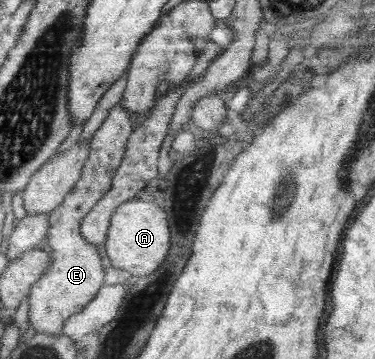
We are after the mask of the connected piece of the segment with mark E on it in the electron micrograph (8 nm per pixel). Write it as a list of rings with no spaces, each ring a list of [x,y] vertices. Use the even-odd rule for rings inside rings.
[[[117,103],[109,111],[105,121],[94,133],[91,141],[91,155],[84,163],[81,179],[75,188],[67,194],[64,202],[49,215],[50,230],[48,245],[53,249],[50,253],[54,262],[41,279],[34,283],[30,291],[28,319],[38,333],[60,335],[66,321],[78,314],[91,300],[97,297],[106,284],[106,268],[103,267],[97,246],[89,243],[82,233],[82,221],[86,215],[111,190],[118,167],[126,157],[127,147],[133,131],[129,113]]]

